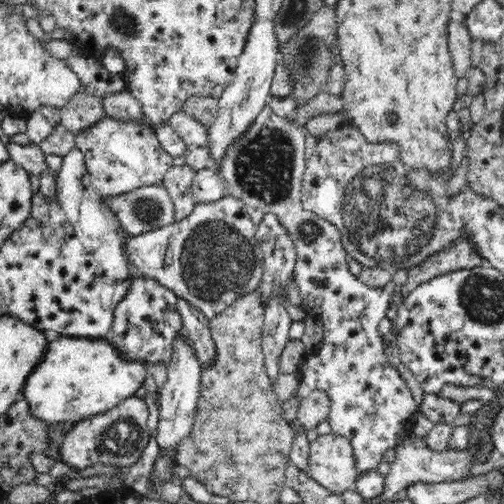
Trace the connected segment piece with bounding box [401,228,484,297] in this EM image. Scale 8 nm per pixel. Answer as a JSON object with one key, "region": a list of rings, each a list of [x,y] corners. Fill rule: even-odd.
{"region":[[[462,228],[456,237],[457,240],[429,253],[419,264],[411,267],[407,280],[401,285],[401,294],[404,297],[420,284],[444,272],[460,268],[474,268],[484,264],[484,257],[480,254],[471,230]]]}

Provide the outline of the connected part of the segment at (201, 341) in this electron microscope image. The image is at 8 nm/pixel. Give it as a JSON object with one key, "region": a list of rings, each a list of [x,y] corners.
{"region":[[[175,294],[174,304],[203,368],[213,367],[217,359],[217,346],[209,325],[210,318],[183,296]]]}

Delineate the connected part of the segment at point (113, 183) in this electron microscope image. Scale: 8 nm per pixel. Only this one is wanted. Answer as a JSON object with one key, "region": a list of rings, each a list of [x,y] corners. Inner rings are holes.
{"region":[[[106,117],[75,136],[82,151],[92,186],[103,196],[112,196],[136,188],[161,184],[164,173],[173,166],[173,158],[162,148],[154,131],[144,125],[124,123]]]}

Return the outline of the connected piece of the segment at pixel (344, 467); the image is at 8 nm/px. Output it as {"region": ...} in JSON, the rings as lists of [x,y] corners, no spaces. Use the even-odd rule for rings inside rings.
{"region":[[[330,432],[309,442],[307,472],[322,487],[337,495],[357,480],[352,446],[344,436]]]}

